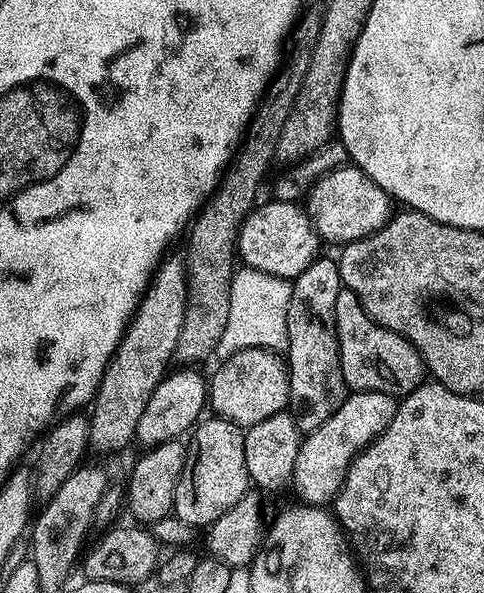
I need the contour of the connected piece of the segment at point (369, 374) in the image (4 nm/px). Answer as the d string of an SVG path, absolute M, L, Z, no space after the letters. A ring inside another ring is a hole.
M345 288L340 296L336 296L336 332L340 348L340 368L351 391L371 390L405 396L422 385L424 363L418 350L404 336L371 320L358 297Z

